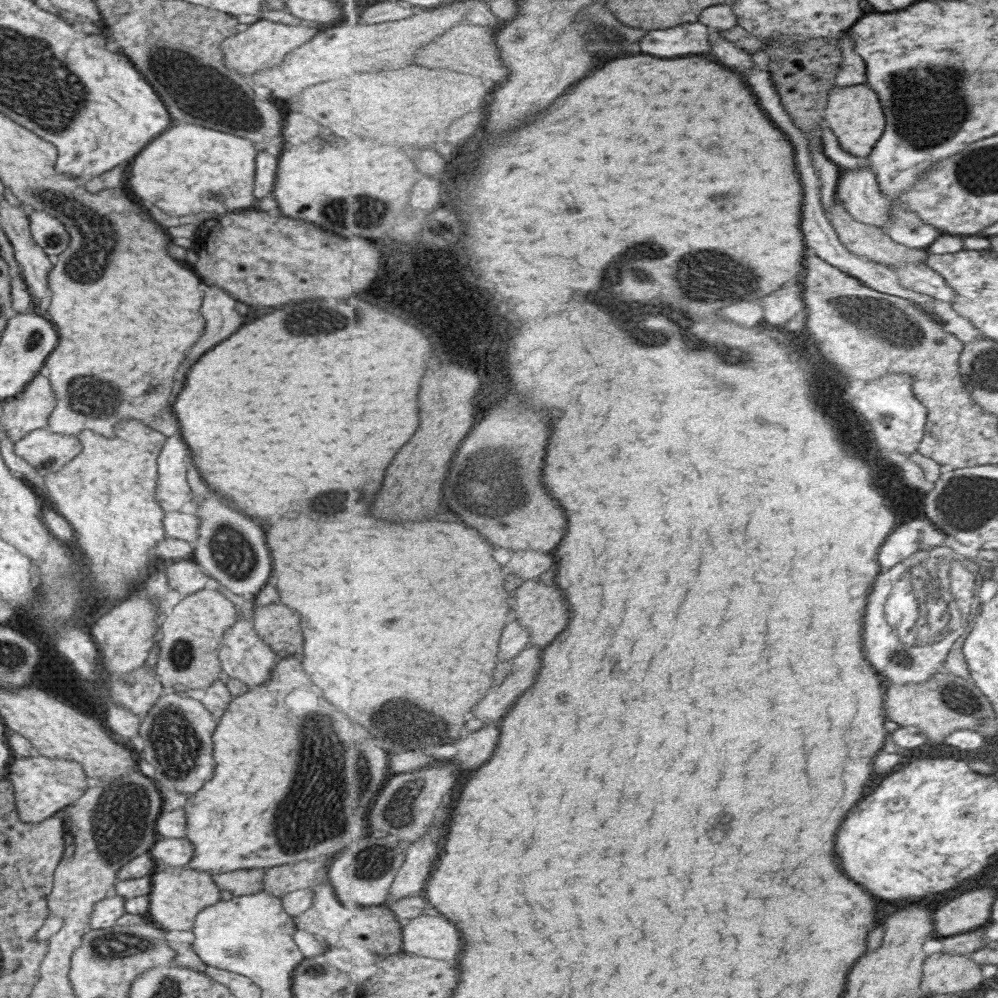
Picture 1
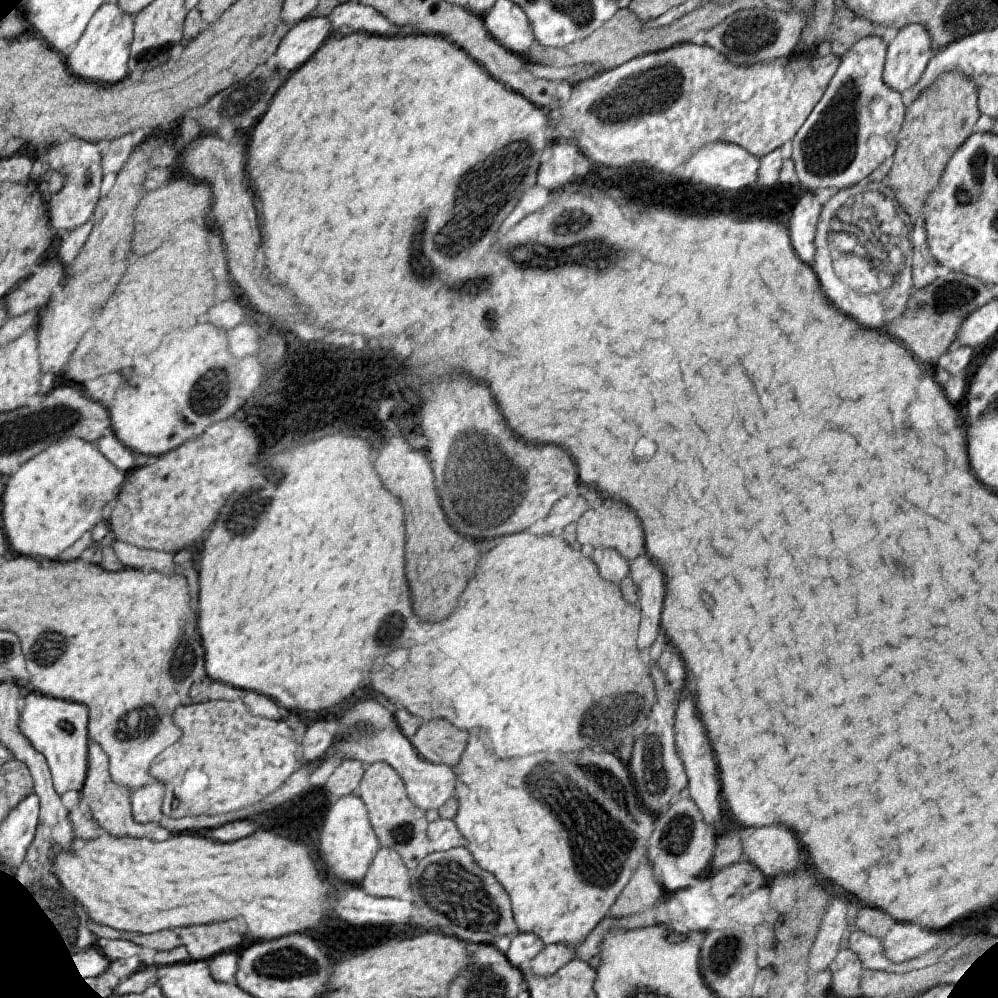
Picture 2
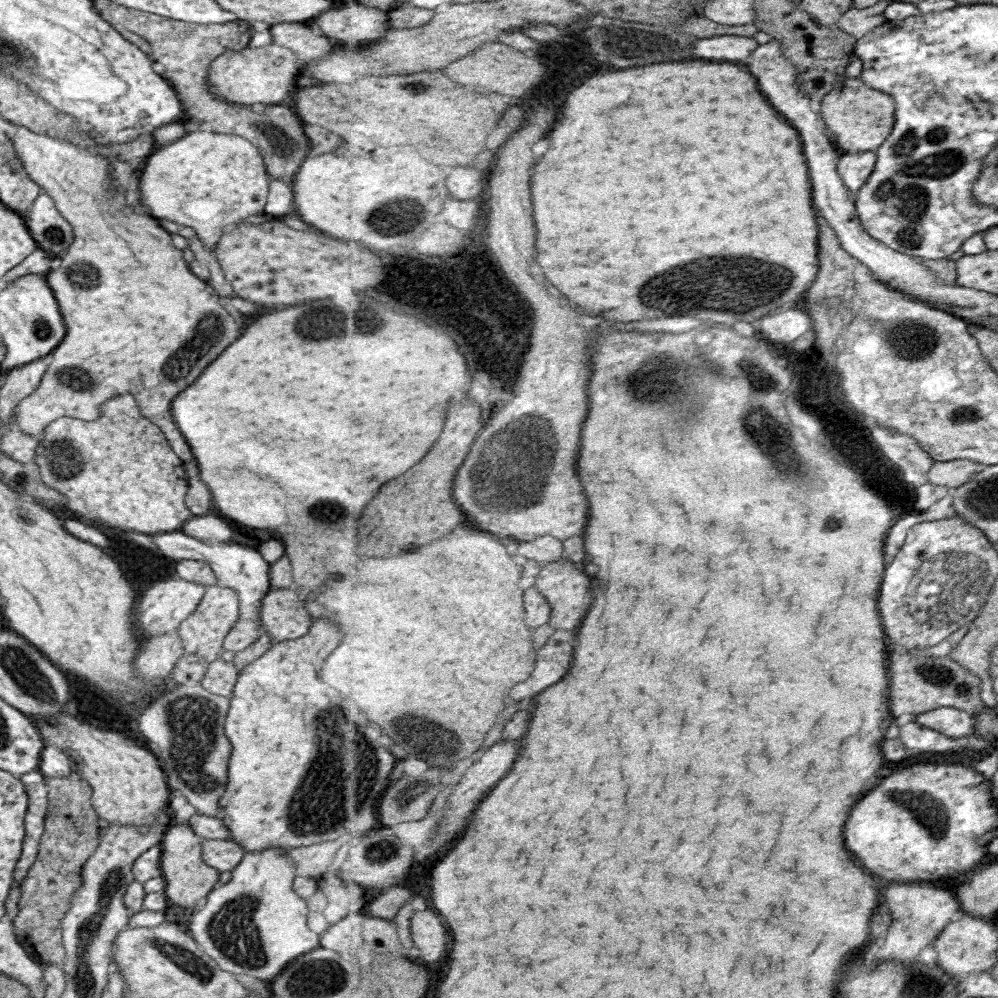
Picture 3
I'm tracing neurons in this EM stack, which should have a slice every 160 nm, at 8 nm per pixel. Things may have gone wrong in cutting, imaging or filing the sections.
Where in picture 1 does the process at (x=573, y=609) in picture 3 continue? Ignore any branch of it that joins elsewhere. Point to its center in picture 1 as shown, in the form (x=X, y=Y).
(x=544, y=610)

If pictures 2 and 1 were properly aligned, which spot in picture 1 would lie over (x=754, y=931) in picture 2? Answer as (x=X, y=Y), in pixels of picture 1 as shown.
(x=357, y=980)

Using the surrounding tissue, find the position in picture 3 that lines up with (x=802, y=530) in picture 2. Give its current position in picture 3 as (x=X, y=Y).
(x=683, y=742)

